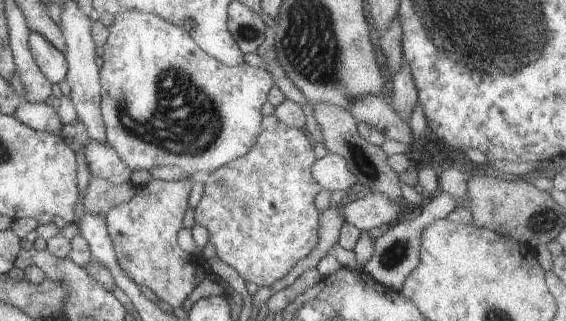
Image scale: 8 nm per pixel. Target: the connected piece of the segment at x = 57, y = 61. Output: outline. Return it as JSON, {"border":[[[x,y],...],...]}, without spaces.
{"border":[[[30,30],[28,46],[40,71],[46,75],[51,83],[59,84],[65,79],[68,72],[66,57],[63,52],[49,43],[43,34]]]}

